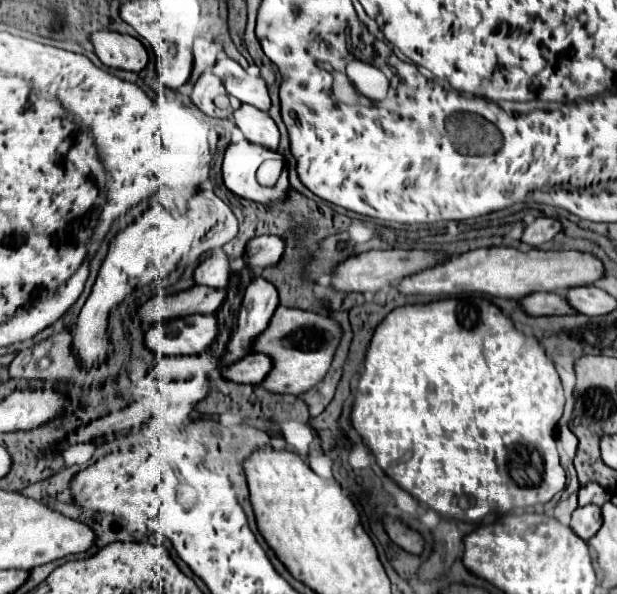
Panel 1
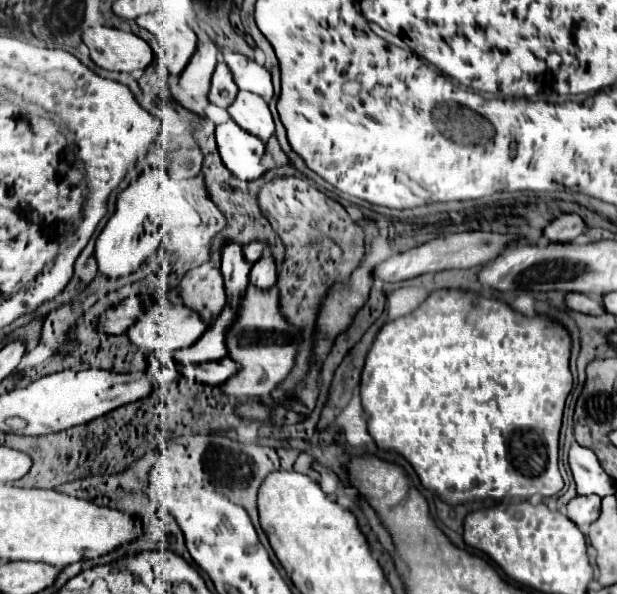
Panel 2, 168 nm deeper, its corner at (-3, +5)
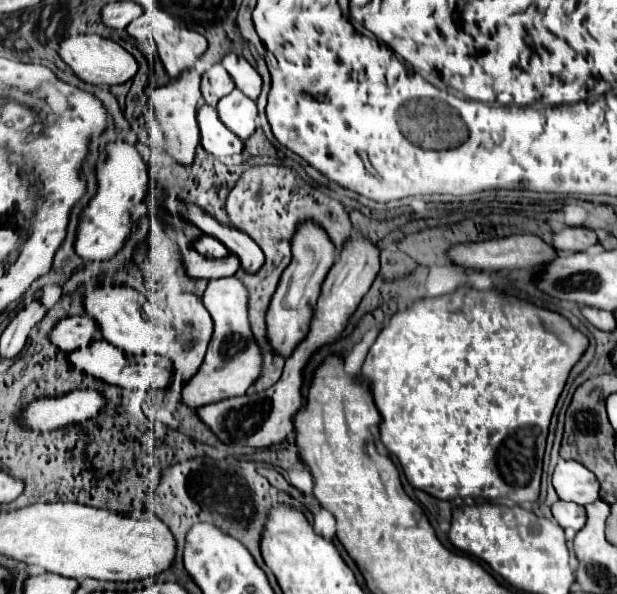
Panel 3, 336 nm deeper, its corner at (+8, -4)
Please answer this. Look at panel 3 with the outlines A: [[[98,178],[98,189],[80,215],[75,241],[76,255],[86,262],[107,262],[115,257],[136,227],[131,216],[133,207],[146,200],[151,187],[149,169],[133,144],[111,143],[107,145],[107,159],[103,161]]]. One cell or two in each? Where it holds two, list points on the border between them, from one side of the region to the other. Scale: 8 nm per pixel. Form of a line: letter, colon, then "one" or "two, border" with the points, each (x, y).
A: one

